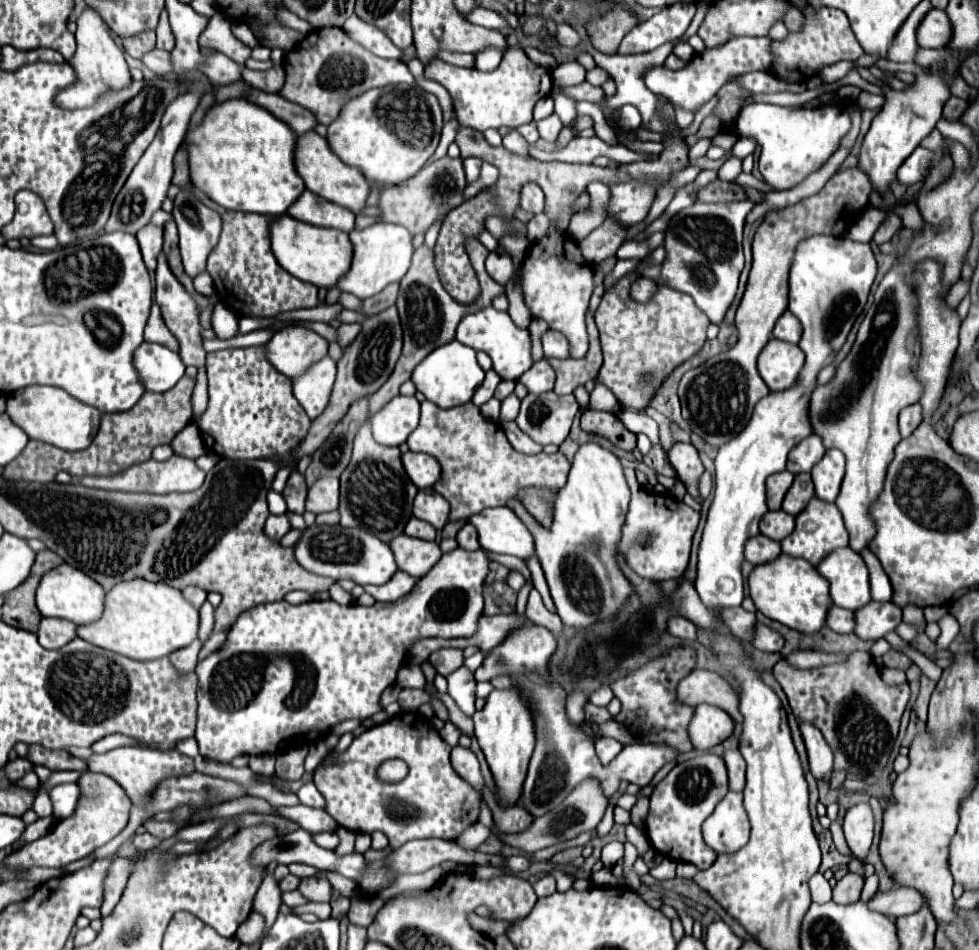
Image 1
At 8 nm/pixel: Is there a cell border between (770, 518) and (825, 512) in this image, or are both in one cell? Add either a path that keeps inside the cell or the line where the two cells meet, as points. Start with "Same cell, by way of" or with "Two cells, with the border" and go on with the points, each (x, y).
Two cells, with the border (780, 542), (783, 541), (785, 537), (788, 537), (795, 530), (795, 516)

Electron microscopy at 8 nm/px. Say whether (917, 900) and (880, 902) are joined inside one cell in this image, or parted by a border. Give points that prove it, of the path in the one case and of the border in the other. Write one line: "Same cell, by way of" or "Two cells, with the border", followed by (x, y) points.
Same cell, by way of (898, 897)

